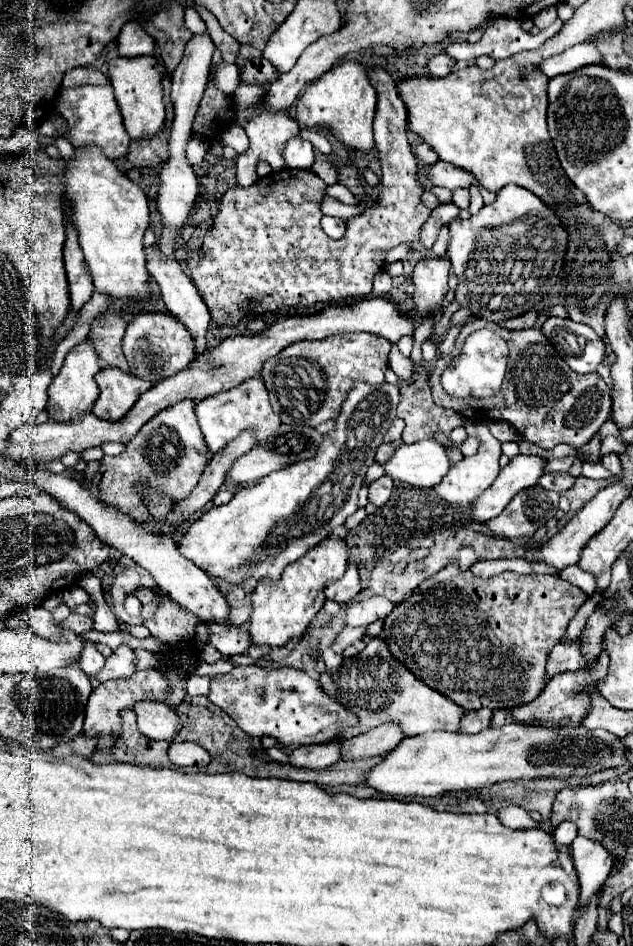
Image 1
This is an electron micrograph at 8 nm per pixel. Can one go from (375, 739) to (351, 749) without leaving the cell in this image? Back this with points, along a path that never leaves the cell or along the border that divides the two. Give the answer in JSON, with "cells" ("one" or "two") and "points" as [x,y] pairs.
{"cells":"one","points":[[363,742]]}

